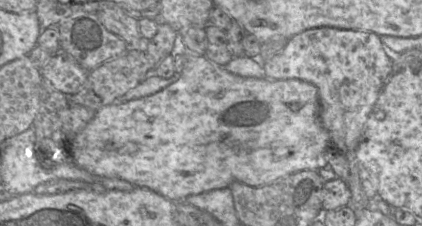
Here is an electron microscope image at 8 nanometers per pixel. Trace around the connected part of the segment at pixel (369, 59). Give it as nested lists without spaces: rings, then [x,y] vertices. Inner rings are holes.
[[[319,26],[306,29],[288,38],[286,46],[265,62],[265,77],[271,80],[299,79],[313,84],[318,90],[319,117],[321,124],[330,136],[331,145],[339,149],[349,163],[347,185],[351,192],[351,200],[347,206],[353,210],[368,209],[369,198],[363,191],[359,178],[359,162],[357,147],[365,125],[390,77],[393,74],[392,55],[386,50],[380,36],[362,30]]]

